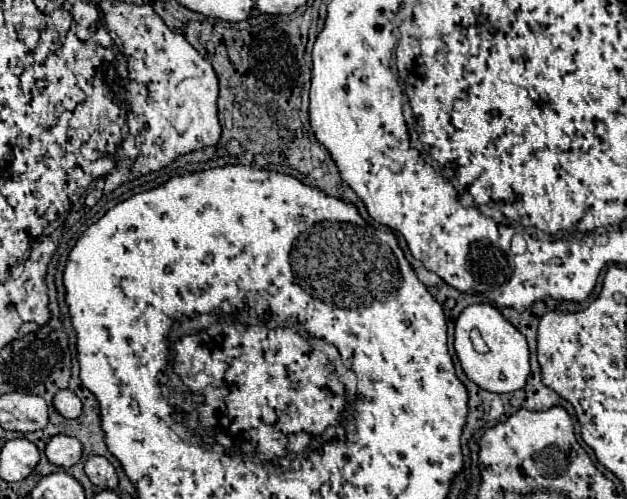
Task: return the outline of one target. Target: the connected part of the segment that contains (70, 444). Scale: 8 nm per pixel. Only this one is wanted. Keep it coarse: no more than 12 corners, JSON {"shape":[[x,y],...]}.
{"shape":[[54,435],[44,449],[52,465],[80,461],[82,445],[68,435]]}

